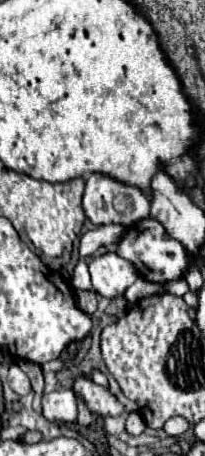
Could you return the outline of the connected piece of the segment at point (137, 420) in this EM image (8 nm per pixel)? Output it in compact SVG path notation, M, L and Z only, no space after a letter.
M133 411L133 413L129 413L125 427L127 427L127 431L131 435L141 435L145 431L145 421L143 421L143 417L137 411Z

